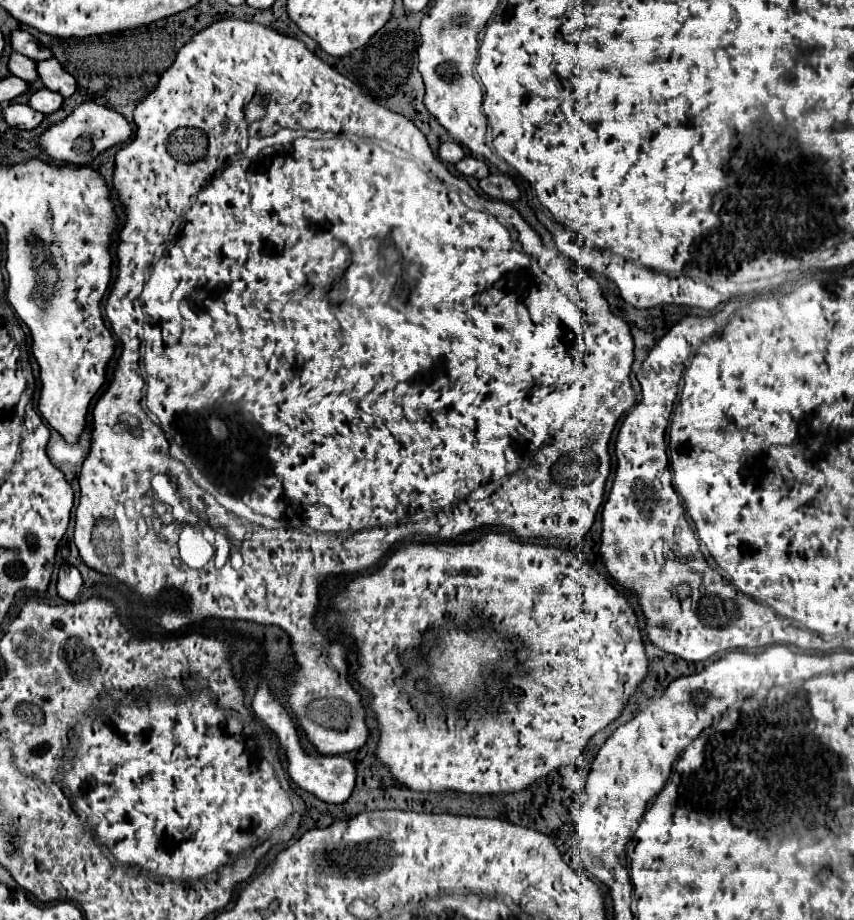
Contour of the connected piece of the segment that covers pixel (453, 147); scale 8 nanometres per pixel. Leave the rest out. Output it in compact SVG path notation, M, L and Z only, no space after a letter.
M454 141L452 143L444 143L440 147L440 157L446 163L458 163L460 159L464 159L464 149L458 143L454 143Z

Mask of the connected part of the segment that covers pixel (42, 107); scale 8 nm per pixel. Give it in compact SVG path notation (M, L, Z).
M38 89L38 91L34 91L34 93L30 95L28 105L30 105L32 109L48 115L48 113L54 113L54 111L62 105L62 101L64 101L62 95L52 93L50 89Z

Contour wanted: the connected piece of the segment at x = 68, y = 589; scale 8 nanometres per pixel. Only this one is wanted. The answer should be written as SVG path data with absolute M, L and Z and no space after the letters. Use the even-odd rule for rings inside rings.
M62 565L58 571L58 595L66 601L74 601L82 587L80 571L74 565Z

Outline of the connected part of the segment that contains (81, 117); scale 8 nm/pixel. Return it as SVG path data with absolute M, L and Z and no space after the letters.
M82 103L78 105L64 121L50 125L38 139L38 147L46 153L46 157L54 163L68 163L68 165L86 165L90 163L100 151L124 143L132 135L130 123L112 109L106 109L96 103Z

